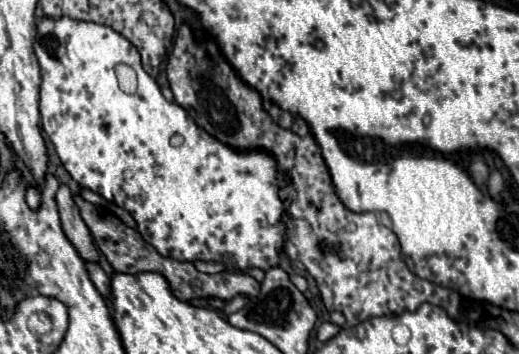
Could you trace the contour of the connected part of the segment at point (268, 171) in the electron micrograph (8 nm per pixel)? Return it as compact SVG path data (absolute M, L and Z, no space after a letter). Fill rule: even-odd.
M43 16L35 22L35 30L35 56L41 66L39 110L43 130L75 182L125 208L135 218L143 238L167 258L181 262L215 260L241 270L277 266L283 248L281 214L285 210L277 190L283 186L283 178L267 154L235 154L235 150L227 150L217 138L211 138L179 104L165 100L157 82L143 70L135 46L109 26L67 16ZM119 64L127 64L137 72L137 94L125 94L119 88L115 74ZM173 134L183 136L181 146L169 144Z

